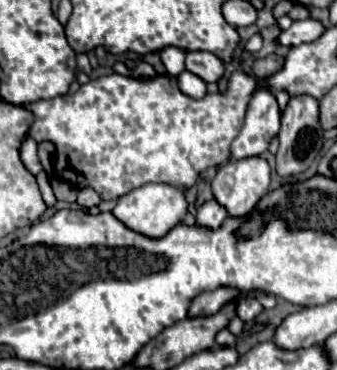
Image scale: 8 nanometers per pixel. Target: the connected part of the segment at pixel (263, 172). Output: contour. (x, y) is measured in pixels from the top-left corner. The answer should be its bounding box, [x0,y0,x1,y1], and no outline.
[211,157,269,217]

